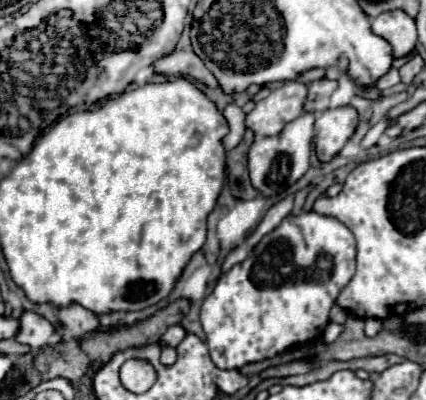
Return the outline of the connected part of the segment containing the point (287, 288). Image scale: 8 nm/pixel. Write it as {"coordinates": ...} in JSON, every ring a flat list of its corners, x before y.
{"coordinates":[[315,211,285,217,275,231,259,241,259,251,255,245,243,263,219,277,213,293,201,305,201,325,213,363,219,369,241,369,247,363,271,359,297,345,317,341,329,323,329,309,339,291,355,275,355,251,353,233,333,217]]}

